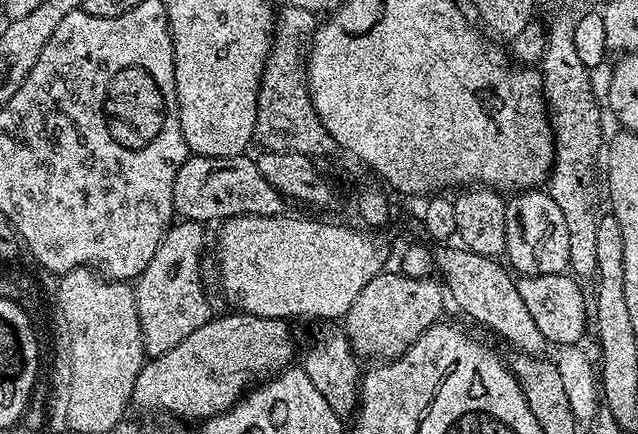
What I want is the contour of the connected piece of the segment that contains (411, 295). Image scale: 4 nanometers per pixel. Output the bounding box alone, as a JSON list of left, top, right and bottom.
[342,272,446,360]

